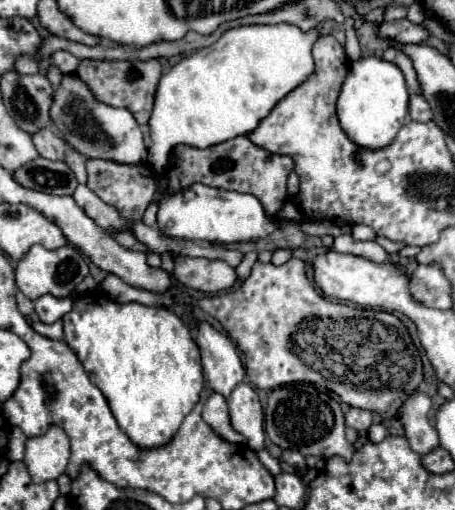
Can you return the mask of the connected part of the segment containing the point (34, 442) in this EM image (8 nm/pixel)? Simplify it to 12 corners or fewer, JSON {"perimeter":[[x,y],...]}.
{"perimeter":[[59,428],[29,438],[25,466],[35,482],[57,480],[69,460]]}

